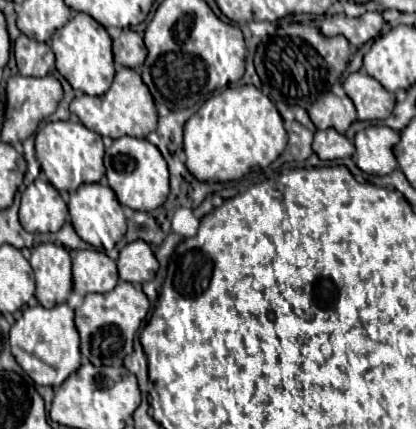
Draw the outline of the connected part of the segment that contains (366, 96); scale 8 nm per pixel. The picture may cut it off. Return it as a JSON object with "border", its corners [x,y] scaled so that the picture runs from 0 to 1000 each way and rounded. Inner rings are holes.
{"border":[[[875,161],[841,170],[827,189],[827,212],[846,231],[870,282],[918,282],[947,254],[942,221]]]}

